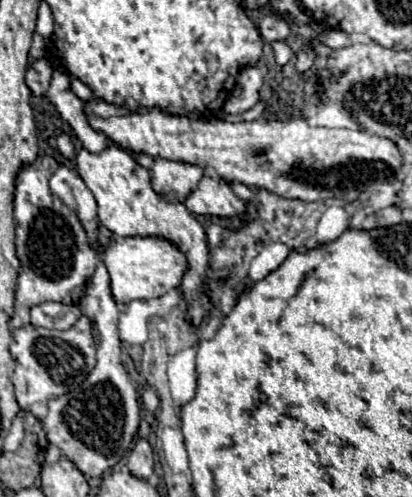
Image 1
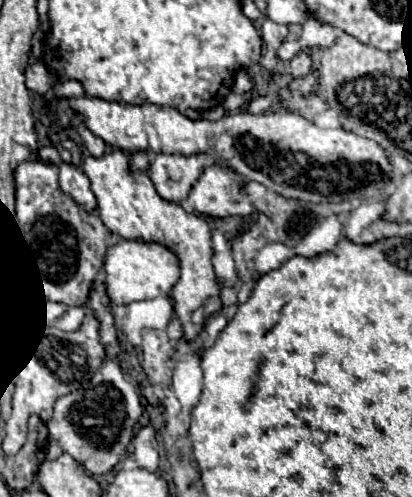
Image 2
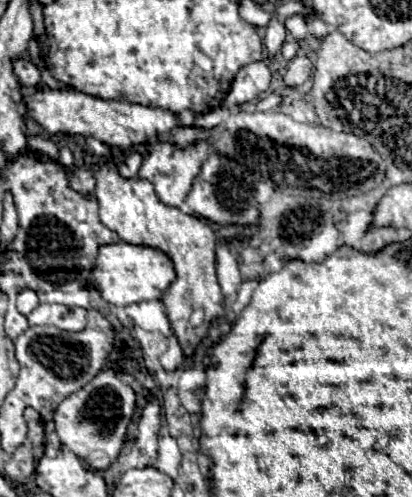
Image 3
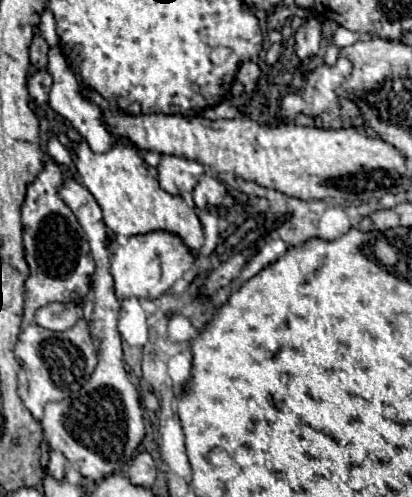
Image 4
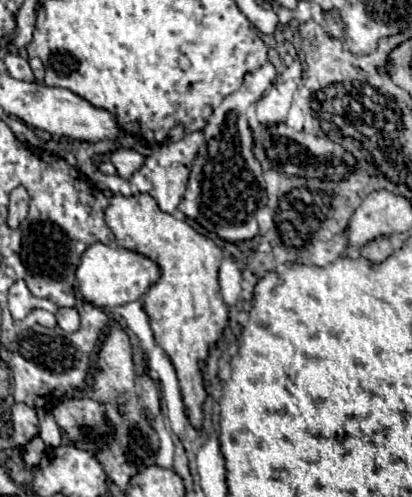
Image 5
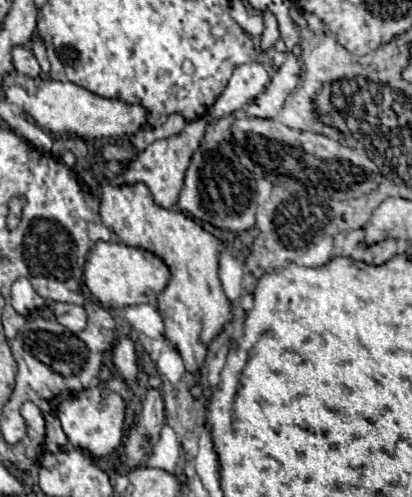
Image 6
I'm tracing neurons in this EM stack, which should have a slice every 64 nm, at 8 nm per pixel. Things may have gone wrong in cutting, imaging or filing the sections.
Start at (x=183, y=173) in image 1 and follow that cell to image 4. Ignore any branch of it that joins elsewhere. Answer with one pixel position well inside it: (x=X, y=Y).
(x=177, y=175)

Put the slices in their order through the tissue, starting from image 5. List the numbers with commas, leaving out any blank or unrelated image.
5, 6, 3, 2, 1, 4

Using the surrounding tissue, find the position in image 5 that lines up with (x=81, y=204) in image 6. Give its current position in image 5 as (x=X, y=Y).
(x=81, y=205)

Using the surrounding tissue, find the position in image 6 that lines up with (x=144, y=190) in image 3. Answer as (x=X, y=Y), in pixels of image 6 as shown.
(x=139, y=188)

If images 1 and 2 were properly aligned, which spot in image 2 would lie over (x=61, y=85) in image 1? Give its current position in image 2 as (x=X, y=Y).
(x=63, y=88)

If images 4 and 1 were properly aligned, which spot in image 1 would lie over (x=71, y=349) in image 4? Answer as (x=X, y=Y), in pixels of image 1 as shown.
(x=68, y=349)

